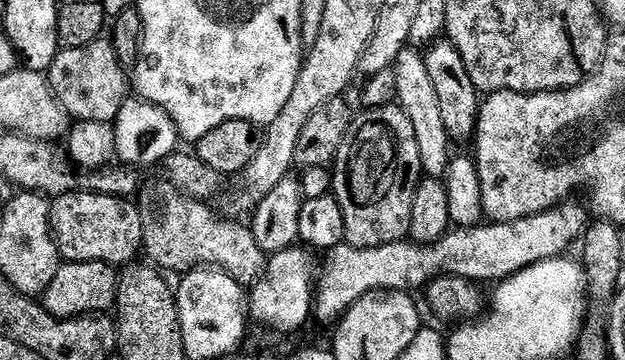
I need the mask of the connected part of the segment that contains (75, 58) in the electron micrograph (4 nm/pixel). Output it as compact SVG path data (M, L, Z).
M101 37L95 43L79 47L78 49L63 48L58 51L53 65L46 72L48 84L52 87L52 92L56 94L56 100L63 105L73 120L79 122L108 122L115 121L118 113L123 109L124 104L130 99L130 75L120 64L121 52L111 43L107 43L107 38Z

